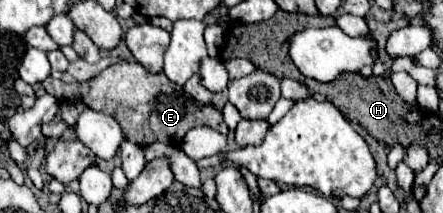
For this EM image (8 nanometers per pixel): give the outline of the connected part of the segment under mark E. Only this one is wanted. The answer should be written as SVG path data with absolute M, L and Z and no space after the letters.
M117 63L107 67L103 73L97 77L85 81L85 83L73 83L67 85L59 79L47 77L43 83L47 93L55 95L59 101L61 99L81 99L87 107L95 111L103 111L109 115L115 115L119 119L125 139L139 145L147 147L155 141L179 147L185 133L193 127L207 125L217 131L225 127L225 133L229 131L227 125L223 125L223 115L217 111L213 105L199 105L195 99L191 99L183 87L177 83L171 83L163 73L149 73L141 63Z

